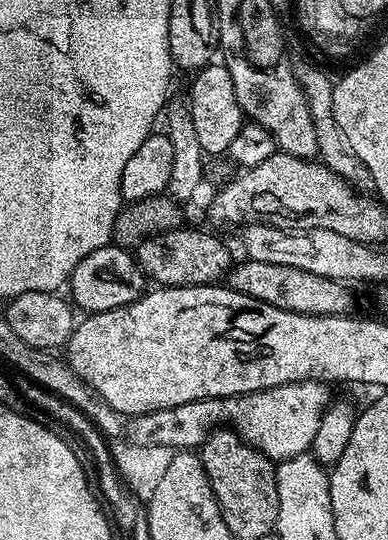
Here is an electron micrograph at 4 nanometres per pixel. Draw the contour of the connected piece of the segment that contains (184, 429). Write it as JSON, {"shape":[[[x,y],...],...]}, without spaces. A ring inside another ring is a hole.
{"shape":[[[297,381],[244,396],[196,400],[133,418],[128,425],[128,437],[140,446],[168,446],[174,451],[190,451],[203,445],[219,427],[229,425],[242,440],[261,450],[273,462],[286,461],[313,446],[320,419],[332,401],[329,389],[325,382]]]}

